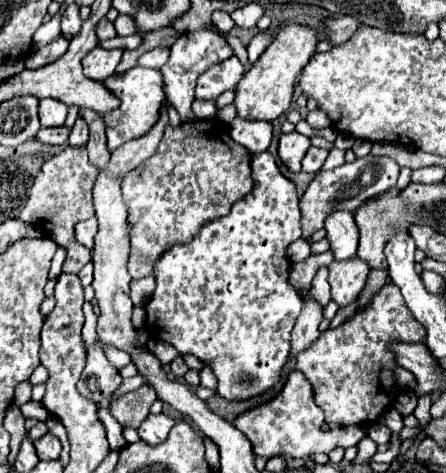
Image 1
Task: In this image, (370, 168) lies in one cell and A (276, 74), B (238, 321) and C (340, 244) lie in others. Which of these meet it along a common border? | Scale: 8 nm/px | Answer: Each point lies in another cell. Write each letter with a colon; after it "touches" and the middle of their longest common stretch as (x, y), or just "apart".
A: apart
B: touches (300, 217)
C: touches (332, 211)

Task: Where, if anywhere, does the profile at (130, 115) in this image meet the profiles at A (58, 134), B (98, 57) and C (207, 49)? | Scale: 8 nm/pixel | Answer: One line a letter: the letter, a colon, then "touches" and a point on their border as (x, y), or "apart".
A: apart
B: touches (108, 77)
C: touches (162, 84)

